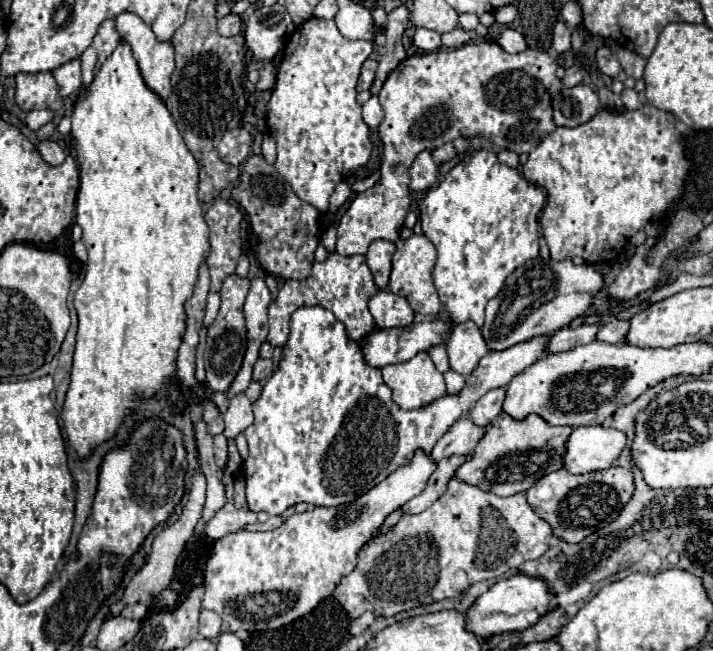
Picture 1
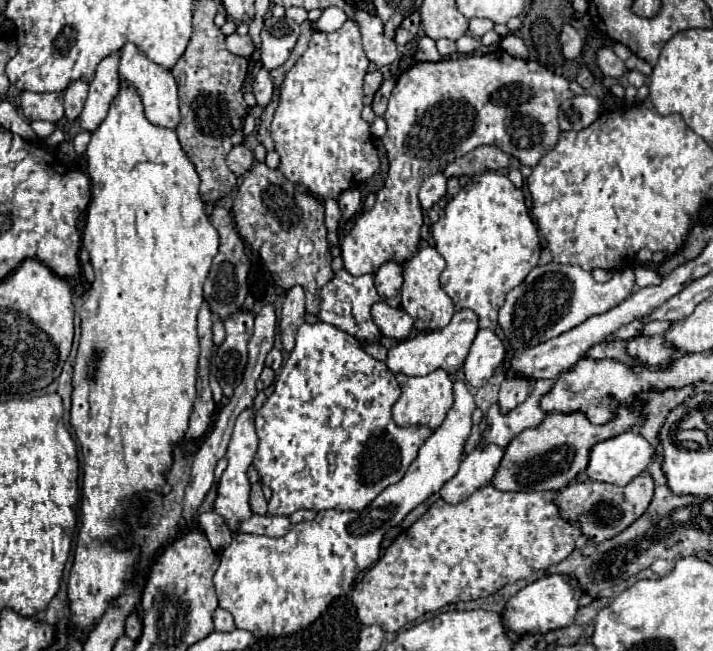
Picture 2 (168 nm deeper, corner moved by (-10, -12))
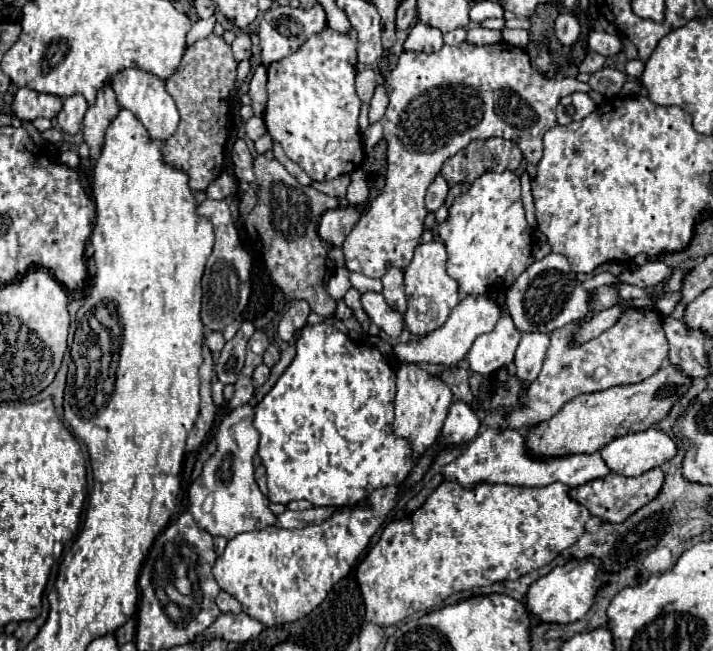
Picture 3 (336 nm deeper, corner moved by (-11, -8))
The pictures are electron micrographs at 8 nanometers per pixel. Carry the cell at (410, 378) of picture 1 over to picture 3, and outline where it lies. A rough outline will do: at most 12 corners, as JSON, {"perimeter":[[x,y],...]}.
{"perimeter":[[415,363],[397,371],[393,433],[419,459],[453,403]]}

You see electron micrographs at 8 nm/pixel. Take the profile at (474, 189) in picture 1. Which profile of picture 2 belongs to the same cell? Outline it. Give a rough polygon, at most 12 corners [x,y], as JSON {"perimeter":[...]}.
{"perimeter":[[472,177],[432,225],[454,307],[496,331],[538,265],[522,189]]}

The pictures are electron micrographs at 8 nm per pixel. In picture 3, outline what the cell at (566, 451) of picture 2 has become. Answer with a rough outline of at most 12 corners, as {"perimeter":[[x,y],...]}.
{"perimeter":[[679,365],[579,395],[527,433],[539,457],[595,453],[665,419]]}

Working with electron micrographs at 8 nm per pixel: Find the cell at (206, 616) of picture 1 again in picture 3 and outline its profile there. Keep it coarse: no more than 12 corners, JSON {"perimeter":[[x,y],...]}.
{"perimeter":[[227,591],[217,595],[223,613],[239,613],[241,603]]}

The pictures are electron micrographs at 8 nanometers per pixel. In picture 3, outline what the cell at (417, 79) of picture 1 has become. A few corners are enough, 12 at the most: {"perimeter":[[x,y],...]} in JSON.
{"perimeter":[[523,49],[403,51],[387,183],[347,269],[405,269],[445,159],[503,137],[537,165],[559,99]]}

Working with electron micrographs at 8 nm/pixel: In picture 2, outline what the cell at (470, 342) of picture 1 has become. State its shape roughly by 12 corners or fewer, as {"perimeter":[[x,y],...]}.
{"perimeter":[[480,329],[462,367],[466,383],[482,387],[504,361],[506,349]]}

